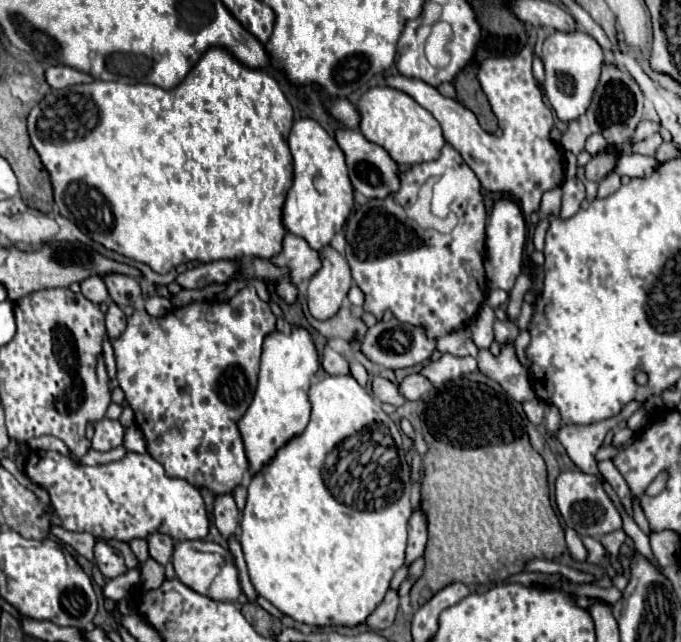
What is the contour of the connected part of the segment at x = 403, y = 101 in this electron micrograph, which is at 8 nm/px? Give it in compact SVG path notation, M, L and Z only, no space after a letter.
M374 86L368 88L356 104L360 114L360 132L372 144L382 146L398 166L412 166L418 162L432 162L440 156L442 146L446 144L438 120L424 110L412 96L390 88Z

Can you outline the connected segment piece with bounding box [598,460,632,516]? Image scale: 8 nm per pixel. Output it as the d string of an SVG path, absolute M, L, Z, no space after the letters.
M610 460L600 462L600 464L598 464L598 468L600 468L602 476L612 484L612 488L616 490L616 494L620 496L620 500L622 500L622 504L624 504L626 512L632 516L632 504L630 504L630 500L632 500L632 492L630 492L630 488L628 488L628 484L626 484L624 476L618 472L618 468L616 468Z

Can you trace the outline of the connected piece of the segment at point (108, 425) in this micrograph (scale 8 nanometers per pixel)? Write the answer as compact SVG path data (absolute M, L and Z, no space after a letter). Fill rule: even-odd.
M100 420L94 426L94 438L92 438L92 448L100 450L100 452L108 452L116 446L122 444L122 436L124 436L124 428L118 420Z

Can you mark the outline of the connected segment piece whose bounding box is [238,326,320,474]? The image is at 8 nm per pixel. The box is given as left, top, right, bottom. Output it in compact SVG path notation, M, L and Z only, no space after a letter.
M292 326L288 334L274 330L264 338L258 386L252 404L238 422L252 474L256 474L266 464L266 460L270 460L276 454L276 448L284 446L292 436L300 434L306 428L310 420L308 388L318 368L318 352L306 328Z

